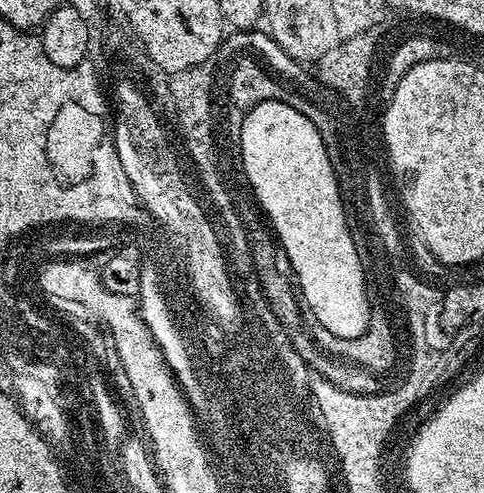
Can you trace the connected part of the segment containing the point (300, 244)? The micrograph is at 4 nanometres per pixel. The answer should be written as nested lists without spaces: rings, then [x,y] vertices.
[[[276,100],[261,102],[261,106],[257,106],[252,112],[246,113],[244,118],[244,125],[241,126],[241,154],[243,155],[244,174],[247,177],[250,191],[273,229],[282,255],[287,255],[287,260],[291,263],[296,278],[299,279],[297,292],[303,296],[306,311],[314,316],[315,320],[321,323],[329,334],[336,336],[338,339],[357,339],[363,335],[363,320],[367,320],[367,308],[363,308],[363,280],[359,280],[359,260],[355,259],[355,248],[351,247],[353,239],[350,237],[347,228],[343,228],[343,217],[347,214],[343,209],[338,180],[335,177],[334,168],[330,164],[326,146],[323,144],[321,134],[318,133],[316,126],[304,114],[298,113],[297,110],[285,102],[277,102]]]

